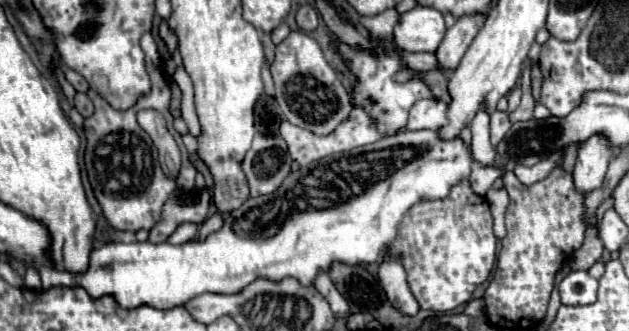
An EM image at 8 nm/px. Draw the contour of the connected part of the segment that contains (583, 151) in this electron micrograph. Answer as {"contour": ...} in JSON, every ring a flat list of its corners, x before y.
{"contour":[[594,135,580,145,576,167,572,173,574,187,578,193,588,195,590,191,602,185,610,157,612,157,612,149,604,137]]}

